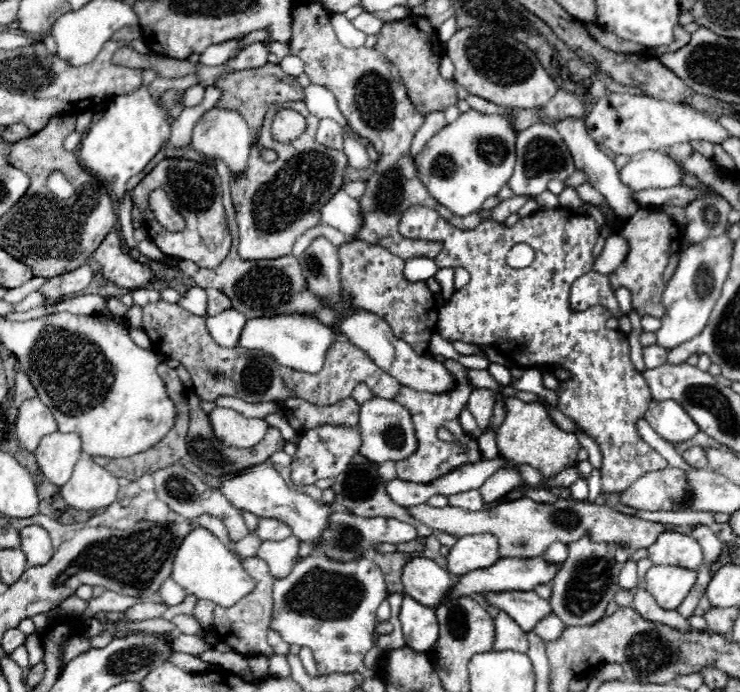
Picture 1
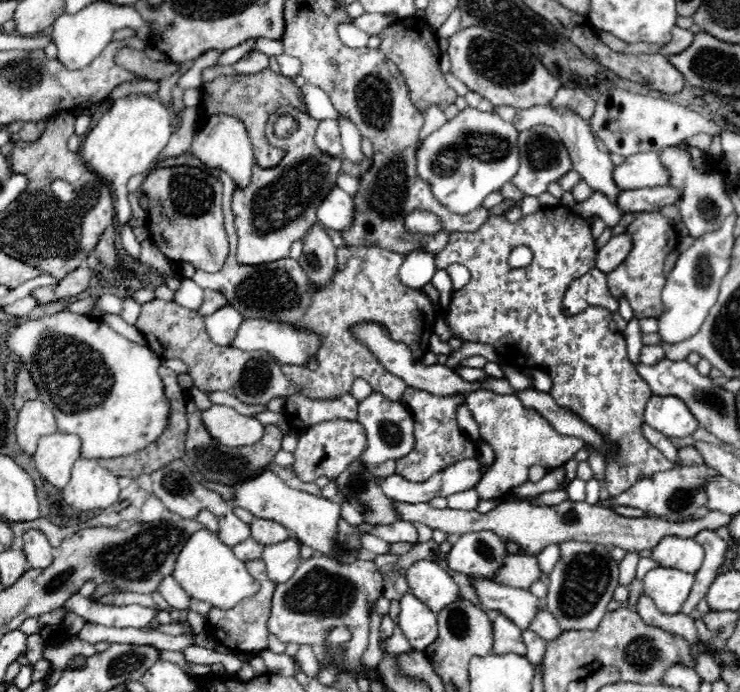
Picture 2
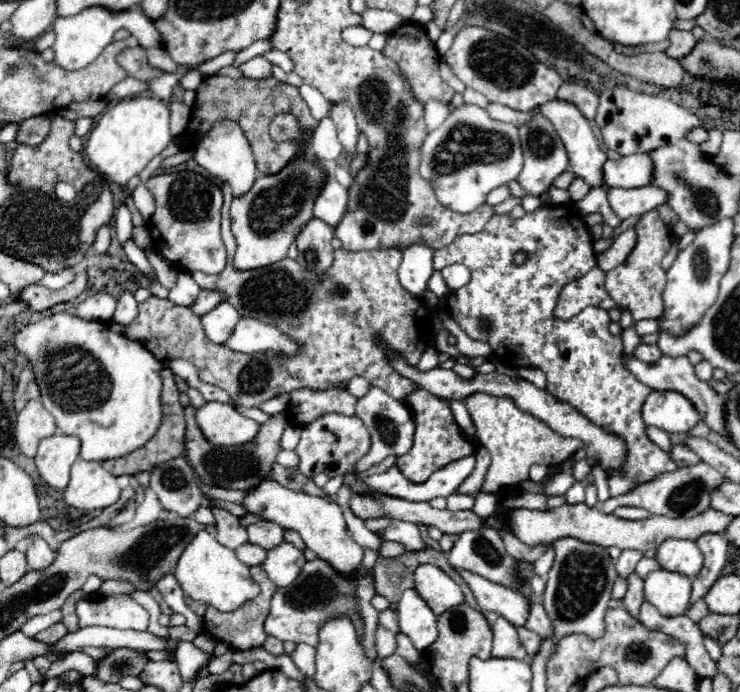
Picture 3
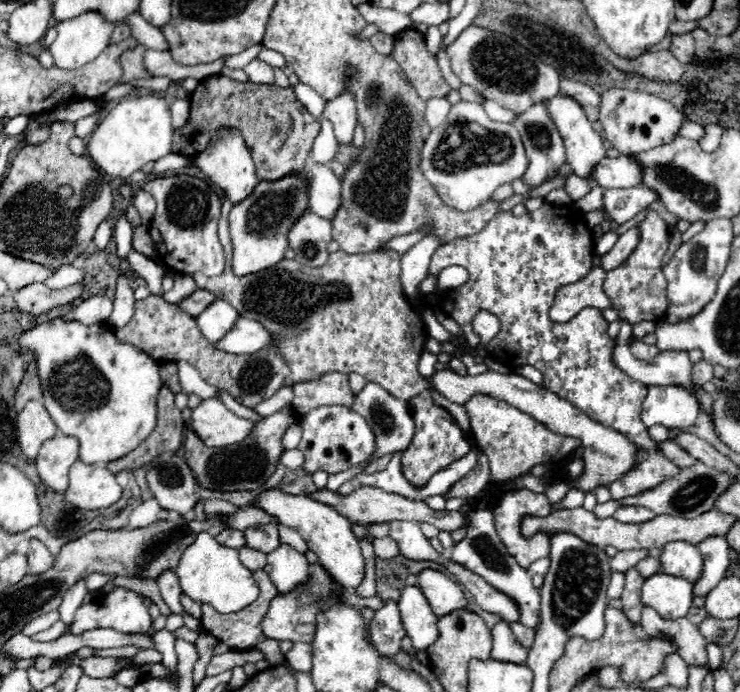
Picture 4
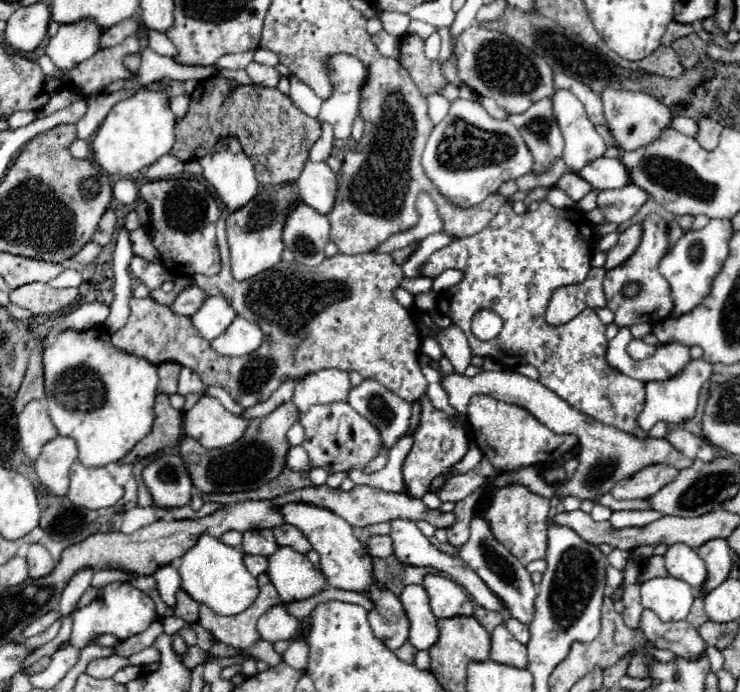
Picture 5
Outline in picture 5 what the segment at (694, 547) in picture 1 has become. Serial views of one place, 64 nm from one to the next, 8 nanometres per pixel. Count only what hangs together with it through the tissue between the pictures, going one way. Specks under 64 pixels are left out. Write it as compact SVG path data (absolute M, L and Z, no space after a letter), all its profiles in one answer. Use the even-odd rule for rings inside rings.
M672 544L664 556L666 556L666 568L670 576L684 580L696 592L702 592L706 582L706 564L696 554L696 550L684 544Z

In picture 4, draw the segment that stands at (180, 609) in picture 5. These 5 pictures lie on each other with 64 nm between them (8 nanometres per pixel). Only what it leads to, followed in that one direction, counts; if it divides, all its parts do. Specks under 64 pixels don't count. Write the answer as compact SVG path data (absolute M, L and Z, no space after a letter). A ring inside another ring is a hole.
M182 594L182 596L180 596L180 602L182 602L182 606L184 606L186 614L190 614L192 618L200 618L200 616L202 616L202 604L198 604L198 602L190 600L186 594Z

